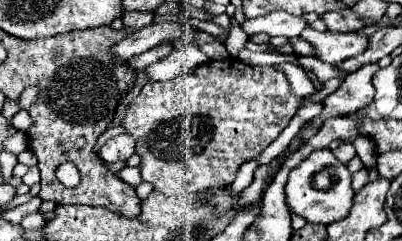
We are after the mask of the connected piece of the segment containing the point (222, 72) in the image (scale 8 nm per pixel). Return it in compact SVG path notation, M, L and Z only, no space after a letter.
M225 59L225 61L207 61L203 63L197 71L191 71L191 73L185 73L185 75L179 75L177 79L169 79L169 81L151 81L147 83L141 93L137 95L137 99L129 105L127 109L127 115L123 119L123 127L129 135L135 137L137 141L137 153L141 155L141 175L145 181L153 183L155 189L163 191L165 195L189 195L189 193L195 193L195 195L201 195L203 191L207 189L217 189L217 187L223 187L223 185L229 185L235 181L235 173L237 169L249 161L249 159L255 159L269 143L273 143L279 133L289 125L291 117L295 115L295 111L299 109L301 101L291 95L289 91L289 81L285 77L283 71L279 71L277 67L255 67L255 65L245 65L241 63L239 59Z

